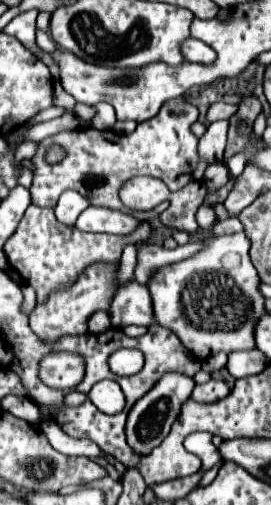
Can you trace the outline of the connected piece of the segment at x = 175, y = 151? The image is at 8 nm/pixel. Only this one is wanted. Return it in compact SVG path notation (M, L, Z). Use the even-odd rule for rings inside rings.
M178 96L164 102L158 116L138 124L138 128L132 134L118 134L114 130L96 130L96 128L86 128L86 130L76 128L76 130L62 130L38 142L38 150L32 156L32 164L34 164L34 180L30 186L32 204L54 208L64 190L76 190L82 196L86 196L90 206L112 208L128 216L136 216L138 220L152 220L154 216L166 210L166 202L162 202L150 212L134 212L120 202L118 190L132 176L150 174L154 178L160 178L170 192L180 190L182 182L202 178L206 162L200 160L198 138L190 132L190 124L196 120L198 120L198 108L188 98ZM50 144L62 144L66 150L66 158L56 166L44 160L46 148Z

